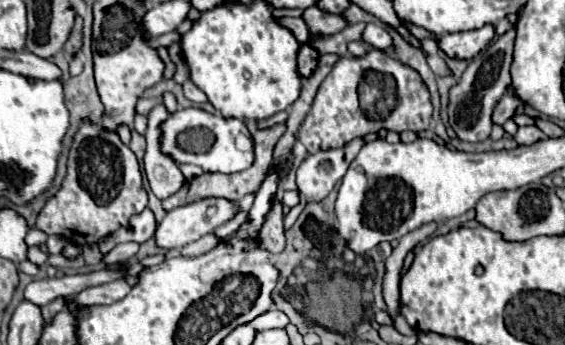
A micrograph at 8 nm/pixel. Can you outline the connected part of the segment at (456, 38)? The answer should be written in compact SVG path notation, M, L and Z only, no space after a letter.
M484 25L474 31L450 33L440 37L440 49L454 59L472 59L476 57L494 37L494 27Z

